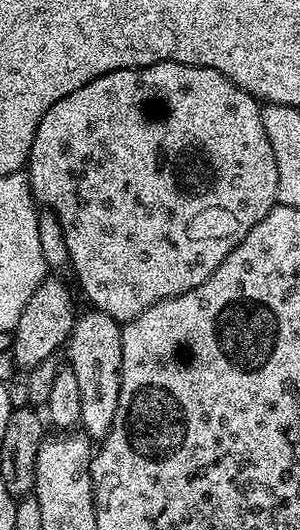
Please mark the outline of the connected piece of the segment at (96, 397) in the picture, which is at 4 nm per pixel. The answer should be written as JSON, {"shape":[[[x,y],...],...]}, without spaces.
{"shape":[[[87,311],[75,317],[72,332],[66,341],[67,363],[74,370],[74,378],[78,378],[78,395],[82,398],[79,427],[83,435],[99,442],[110,430],[114,410],[118,406],[122,366],[121,325],[105,312]]]}

